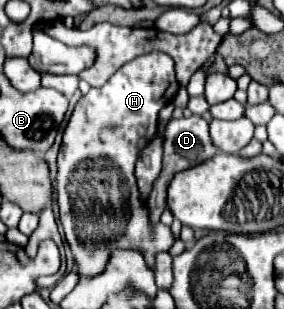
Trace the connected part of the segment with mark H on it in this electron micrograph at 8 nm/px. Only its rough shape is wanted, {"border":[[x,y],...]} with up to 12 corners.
{"border":[[149,52],[77,102],[57,202],[81,276],[115,248],[149,268],[169,226],[137,200],[137,154],[175,98]]}

